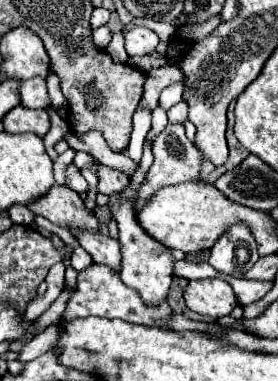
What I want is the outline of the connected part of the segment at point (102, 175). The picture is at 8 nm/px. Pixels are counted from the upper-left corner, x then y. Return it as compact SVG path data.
M99 165L99 185L97 185L97 193L103 193L107 197L123 191L129 183L129 177L123 173L123 171L117 171L117 169L109 169L109 167L103 167Z

